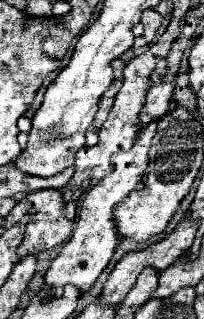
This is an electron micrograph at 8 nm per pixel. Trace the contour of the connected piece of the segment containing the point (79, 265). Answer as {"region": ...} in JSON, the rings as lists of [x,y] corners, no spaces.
{"region":[[[155,122],[145,126],[141,130],[137,142],[131,146],[131,150],[117,152],[111,158],[113,172],[109,176],[101,178],[85,194],[85,198],[81,202],[79,216],[75,218],[75,228],[73,228],[71,238],[67,240],[67,244],[63,244],[63,250],[59,252],[57,258],[53,258],[49,270],[45,272],[41,290],[47,290],[49,298],[55,296],[55,294],[61,294],[67,284],[77,286],[79,292],[91,290],[91,286],[95,284],[99,274],[109,264],[109,260],[111,260],[111,256],[113,256],[113,252],[119,244],[119,234],[117,234],[117,226],[115,226],[115,218],[113,218],[113,206],[117,206],[121,200],[125,200],[133,190],[141,190],[141,184],[143,184],[141,176],[147,170],[147,162],[149,162],[147,154],[149,154],[149,146],[151,146],[155,130],[157,130]]]}

